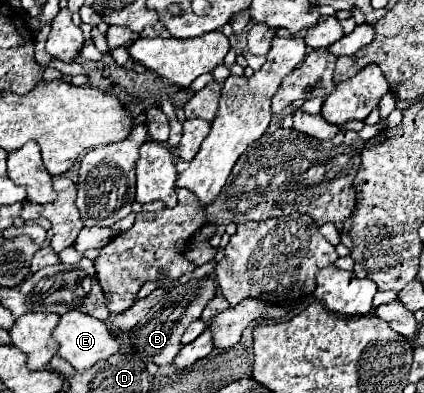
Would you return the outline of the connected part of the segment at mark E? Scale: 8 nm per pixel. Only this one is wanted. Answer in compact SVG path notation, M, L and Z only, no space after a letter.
M78 310L62 314L58 326L52 332L52 336L54 336L54 340L58 340L58 356L68 360L78 372L86 370L86 368L92 368L98 360L104 360L104 358L108 358L108 356L118 352L118 342L110 334L106 324L96 320L96 318L92 318L92 316L82 314Z

